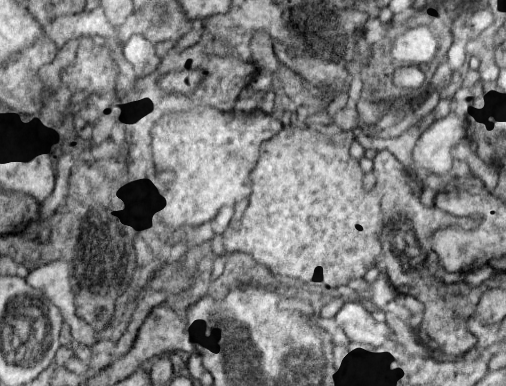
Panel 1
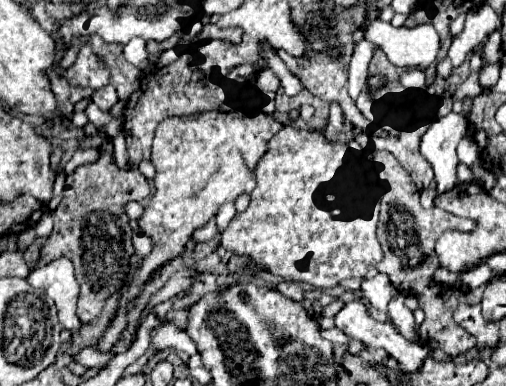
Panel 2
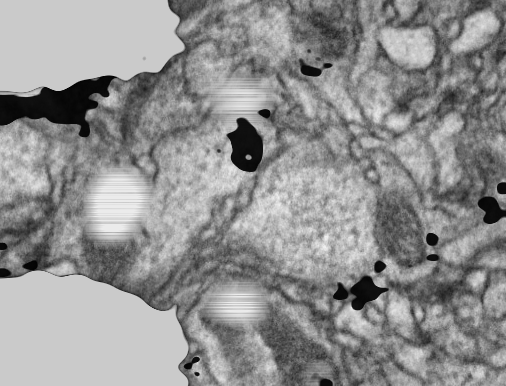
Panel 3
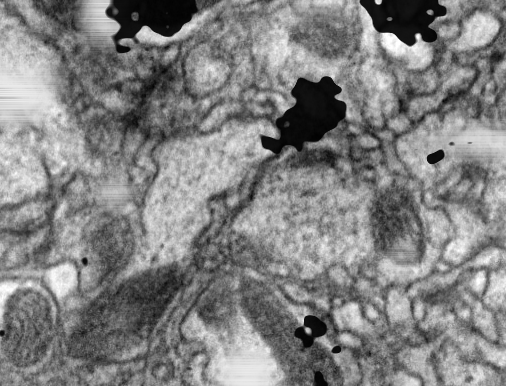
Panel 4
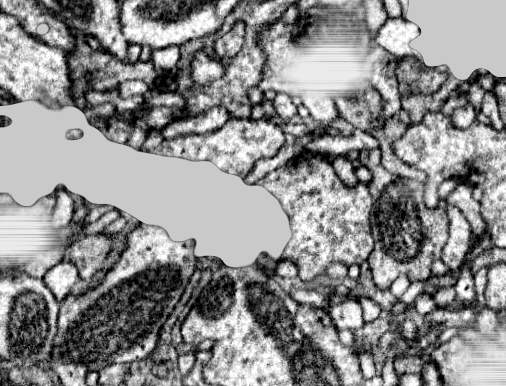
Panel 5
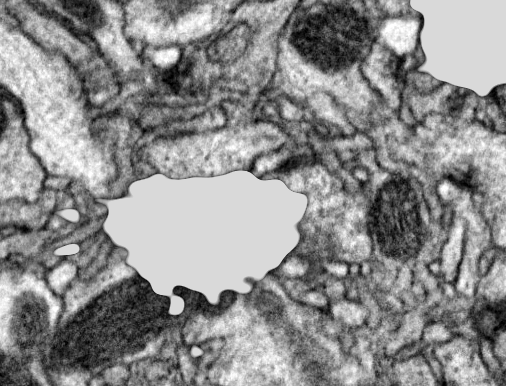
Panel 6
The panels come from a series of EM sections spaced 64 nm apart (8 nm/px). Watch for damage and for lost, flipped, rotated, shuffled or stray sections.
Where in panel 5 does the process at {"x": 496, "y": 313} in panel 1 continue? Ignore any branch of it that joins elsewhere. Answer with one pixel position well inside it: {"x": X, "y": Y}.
{"x": 500, "y": 293}

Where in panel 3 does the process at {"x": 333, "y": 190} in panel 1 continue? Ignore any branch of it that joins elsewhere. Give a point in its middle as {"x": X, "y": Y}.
{"x": 314, "y": 215}

